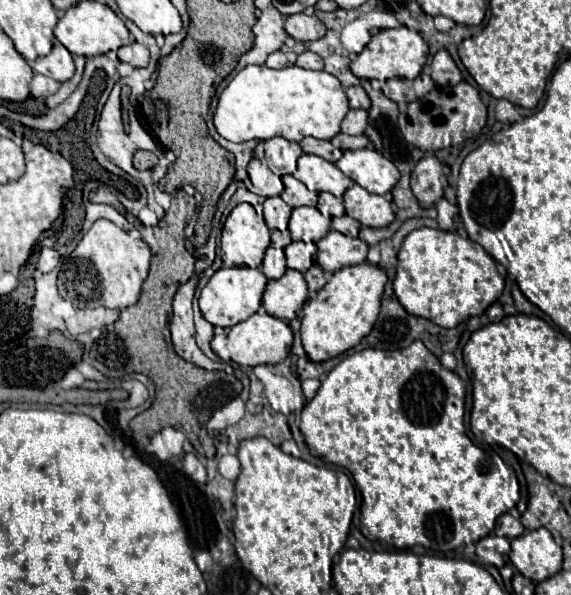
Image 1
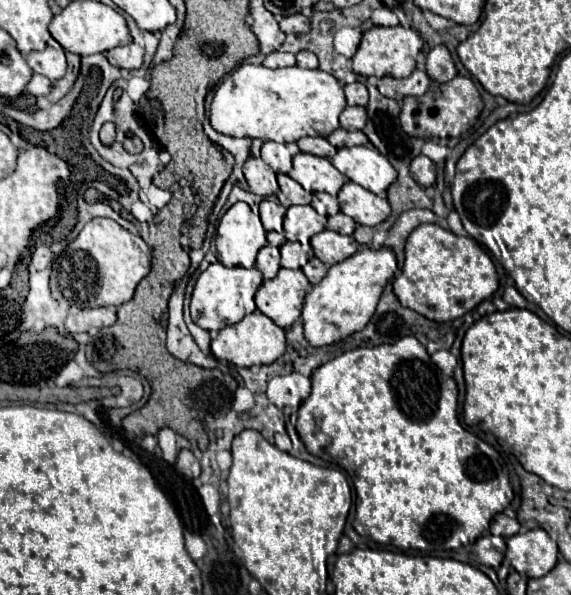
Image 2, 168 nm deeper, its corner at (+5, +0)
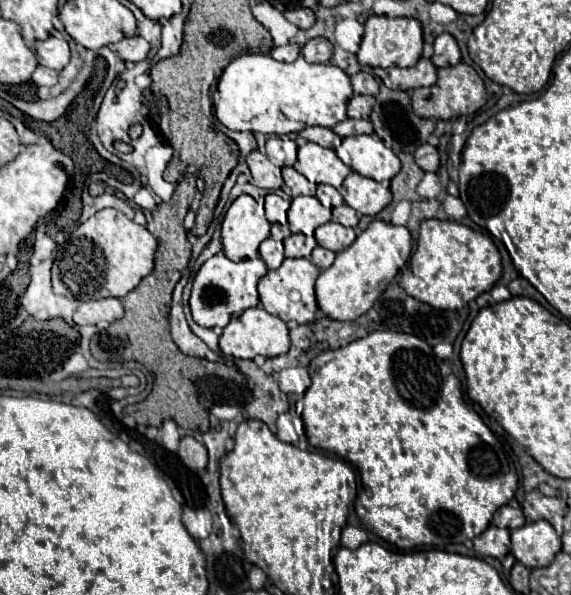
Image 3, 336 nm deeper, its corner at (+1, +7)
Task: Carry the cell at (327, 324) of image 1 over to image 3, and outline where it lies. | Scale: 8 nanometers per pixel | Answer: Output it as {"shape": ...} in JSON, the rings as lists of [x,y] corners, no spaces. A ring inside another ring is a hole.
{"shape":[[[372,221],[356,241],[336,255],[332,267],[316,279],[316,301],[322,313],[334,321],[354,321],[364,315],[374,301],[384,293],[388,283],[396,277],[400,267],[408,261],[412,251],[412,237],[406,227],[394,227],[384,221]]]}

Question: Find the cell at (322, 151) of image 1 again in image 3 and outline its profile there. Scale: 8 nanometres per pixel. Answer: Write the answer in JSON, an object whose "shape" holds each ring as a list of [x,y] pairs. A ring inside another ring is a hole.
{"shape":[[[306,127],[300,131],[300,139],[312,141],[312,143],[316,143],[320,147],[328,147],[328,149],[336,149],[342,141],[332,129],[326,129],[326,127]]]}

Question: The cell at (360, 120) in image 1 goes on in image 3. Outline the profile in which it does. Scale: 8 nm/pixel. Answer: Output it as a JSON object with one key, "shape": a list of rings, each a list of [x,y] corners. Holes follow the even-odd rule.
{"shape":[[[354,95],[348,103],[348,117],[350,119],[368,119],[374,107],[374,97],[370,95]]]}

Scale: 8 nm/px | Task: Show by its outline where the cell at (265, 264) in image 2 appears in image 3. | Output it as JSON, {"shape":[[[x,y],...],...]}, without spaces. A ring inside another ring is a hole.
{"shape":[[[268,237],[260,245],[260,257],[268,265],[268,269],[278,269],[282,265],[282,261],[284,261],[284,247],[282,247],[282,243],[274,241],[272,237]]]}

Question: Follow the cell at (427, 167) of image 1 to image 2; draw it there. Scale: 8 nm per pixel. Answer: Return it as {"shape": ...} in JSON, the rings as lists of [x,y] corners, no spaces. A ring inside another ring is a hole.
{"shape":[[[416,156],[414,160],[412,160],[412,164],[410,164],[410,174],[412,174],[412,178],[420,184],[420,186],[432,186],[434,184],[434,180],[436,180],[436,166],[434,166],[434,162],[430,160],[430,158],[426,158],[426,156]]]}

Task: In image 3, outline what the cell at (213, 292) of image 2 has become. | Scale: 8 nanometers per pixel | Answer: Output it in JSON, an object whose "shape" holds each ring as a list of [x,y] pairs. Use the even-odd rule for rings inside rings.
{"shape":[[[216,253],[200,267],[200,271],[194,277],[190,295],[192,319],[202,327],[224,329],[230,319],[242,315],[246,309],[256,307],[260,303],[256,285],[266,275],[266,271],[268,267],[262,259],[244,259],[234,263],[224,253]]]}

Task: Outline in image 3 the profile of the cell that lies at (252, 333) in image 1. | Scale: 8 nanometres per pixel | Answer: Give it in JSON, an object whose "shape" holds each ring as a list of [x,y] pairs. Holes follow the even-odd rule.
{"shape":[[[252,307],[252,309],[246,309],[240,317],[234,317],[224,327],[224,333],[220,335],[220,349],[222,353],[232,355],[236,359],[254,359],[256,355],[262,355],[262,357],[284,355],[290,349],[288,327],[280,317],[270,315],[262,307]]]}

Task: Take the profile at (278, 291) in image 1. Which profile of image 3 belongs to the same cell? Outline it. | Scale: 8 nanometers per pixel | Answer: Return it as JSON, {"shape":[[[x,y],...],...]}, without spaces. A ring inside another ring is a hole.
{"shape":[[[286,259],[278,269],[268,271],[260,283],[258,283],[258,293],[260,293],[260,303],[262,307],[280,317],[282,321],[298,321],[298,323],[312,323],[316,319],[316,297],[314,297],[314,281],[318,277],[318,269],[314,263],[308,259]]]}

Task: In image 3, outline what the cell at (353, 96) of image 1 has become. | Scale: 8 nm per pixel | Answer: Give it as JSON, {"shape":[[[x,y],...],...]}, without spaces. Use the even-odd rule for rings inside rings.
{"shape":[[[360,71],[360,73],[352,75],[350,79],[352,79],[354,95],[372,95],[372,97],[376,97],[376,93],[378,93],[378,83],[376,83],[376,79],[374,79],[370,73]]]}

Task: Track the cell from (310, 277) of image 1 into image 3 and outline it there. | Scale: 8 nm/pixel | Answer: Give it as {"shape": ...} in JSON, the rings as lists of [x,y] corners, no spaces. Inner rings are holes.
{"shape":[[[316,247],[316,249],[312,251],[310,261],[312,261],[320,271],[324,271],[324,269],[328,269],[328,267],[334,263],[334,257],[336,257],[334,251],[328,251],[328,249],[324,249],[324,247]]]}

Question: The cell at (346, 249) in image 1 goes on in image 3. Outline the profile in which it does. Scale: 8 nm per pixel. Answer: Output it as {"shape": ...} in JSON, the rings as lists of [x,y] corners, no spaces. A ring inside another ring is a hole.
{"shape":[[[324,223],[316,229],[316,241],[320,247],[330,249],[334,253],[348,249],[356,239],[356,231],[352,227],[344,227],[340,223]]]}

